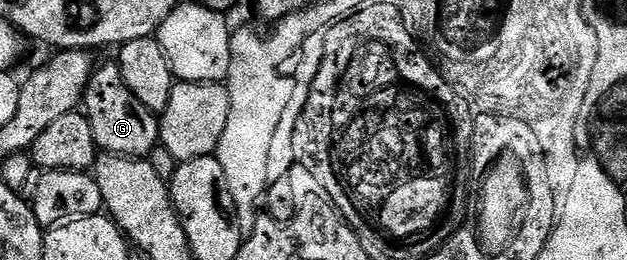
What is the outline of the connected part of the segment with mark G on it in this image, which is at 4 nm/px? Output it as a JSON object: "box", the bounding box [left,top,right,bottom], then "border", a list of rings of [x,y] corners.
{"box":[81,62,159,159],"border":[[[118,62],[103,63],[92,70],[81,107],[91,122],[95,146],[100,152],[141,159],[150,156],[152,149],[159,143],[156,112],[145,109],[145,105],[141,105],[141,101],[129,93],[129,85],[125,85],[125,77],[121,77]]]}

